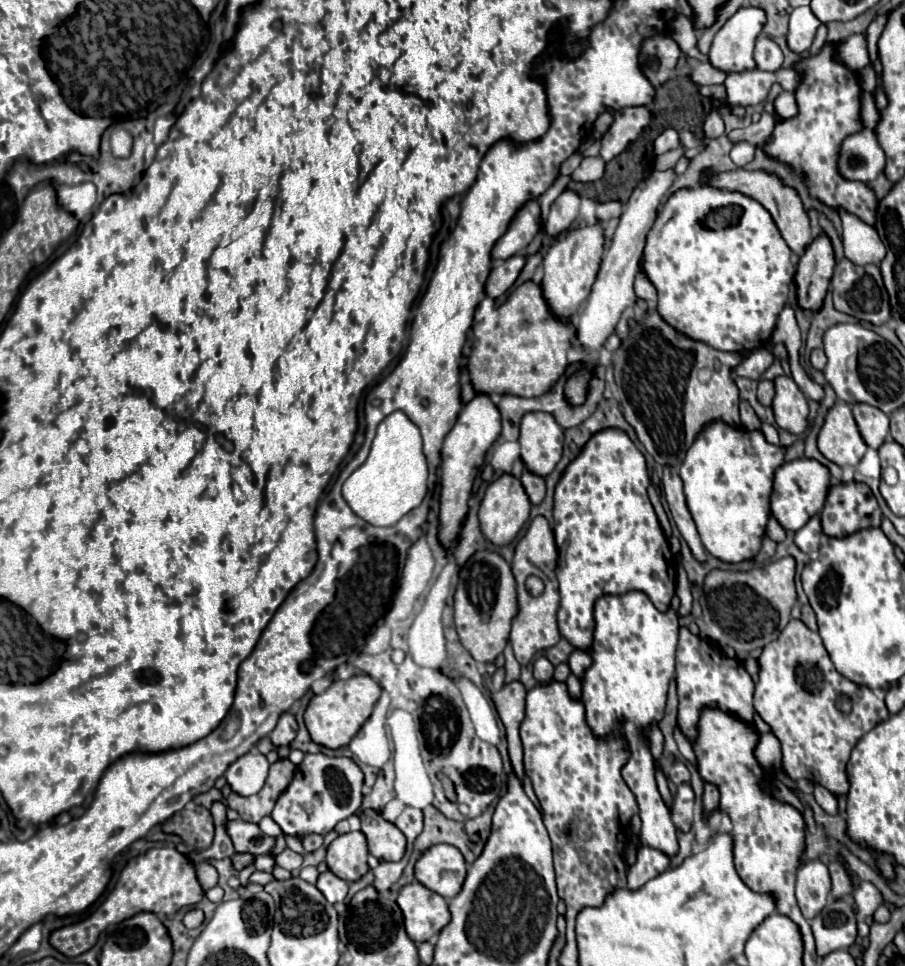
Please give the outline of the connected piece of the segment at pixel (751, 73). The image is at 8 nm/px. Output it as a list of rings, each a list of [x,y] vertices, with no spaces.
[[[744,70],[732,72],[726,76],[726,92],[730,104],[740,106],[758,106],[766,100],[772,84],[780,82],[778,72],[762,72],[762,70]]]

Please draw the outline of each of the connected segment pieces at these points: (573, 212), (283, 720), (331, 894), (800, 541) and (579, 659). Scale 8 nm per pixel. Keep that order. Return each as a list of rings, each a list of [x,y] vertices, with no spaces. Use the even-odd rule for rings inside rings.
[[[566,188],[552,204],[548,220],[546,220],[546,234],[550,236],[564,236],[572,222],[576,220],[580,210],[580,196],[576,196],[576,192],[572,192],[570,188]]]
[[[282,714],[276,728],[270,732],[270,740],[276,748],[280,746],[290,746],[290,742],[296,738],[296,730],[298,730],[298,724],[294,720],[292,714]]]
[[[326,870],[324,874],[318,876],[318,882],[316,882],[316,888],[326,896],[326,900],[330,904],[336,904],[336,902],[342,902],[348,894],[348,882],[344,882],[342,878],[338,878],[336,874],[332,874],[330,870]]]
[[[812,516],[812,520],[808,520],[808,524],[804,524],[804,528],[796,532],[794,542],[802,552],[816,552],[820,548],[820,538],[822,538],[820,516]]]
[[[574,650],[574,652],[570,654],[568,661],[571,661],[571,672],[576,676],[582,676],[584,670],[590,666],[592,658],[590,658],[590,654],[584,652],[584,650]]]

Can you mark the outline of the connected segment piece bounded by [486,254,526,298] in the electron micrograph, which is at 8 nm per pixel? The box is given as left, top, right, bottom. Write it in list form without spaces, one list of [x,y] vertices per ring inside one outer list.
[[[512,256],[508,260],[498,260],[494,262],[494,268],[488,276],[488,282],[486,282],[486,294],[490,298],[498,298],[502,296],[518,278],[522,266],[526,264],[526,258],[524,256]]]

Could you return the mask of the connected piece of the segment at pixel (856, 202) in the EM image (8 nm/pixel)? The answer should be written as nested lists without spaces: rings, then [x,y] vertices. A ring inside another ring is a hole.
[[[826,44],[820,54],[800,60],[796,66],[802,72],[802,82],[796,88],[798,116],[776,124],[774,142],[764,145],[766,154],[784,160],[802,174],[810,174],[814,182],[814,196],[824,200],[828,206],[846,208],[850,214],[856,214],[866,224],[874,224],[876,198],[874,192],[864,182],[844,180],[836,172],[836,156],[840,142],[862,128],[860,122],[860,82],[858,74],[850,72],[846,66],[834,60],[832,44]]]

